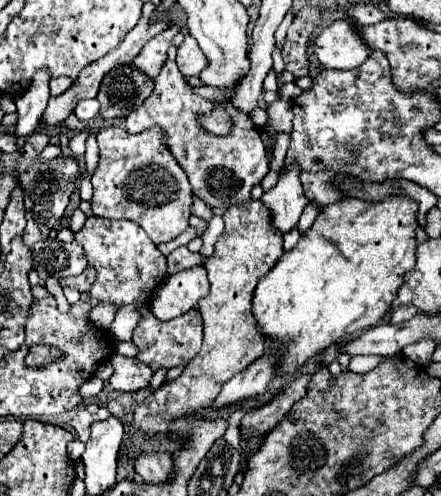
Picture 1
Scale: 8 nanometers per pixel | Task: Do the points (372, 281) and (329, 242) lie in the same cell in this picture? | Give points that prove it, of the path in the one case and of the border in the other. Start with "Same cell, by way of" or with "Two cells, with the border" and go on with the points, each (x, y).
Same cell, by way of (353, 274)

